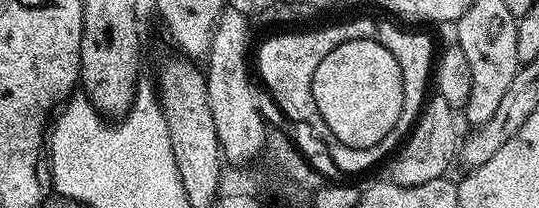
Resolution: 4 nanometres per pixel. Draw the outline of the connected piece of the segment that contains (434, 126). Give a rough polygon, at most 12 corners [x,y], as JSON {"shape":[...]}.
{"shape":[[434,93],[393,152],[389,182],[424,185],[460,151],[455,108]]}

